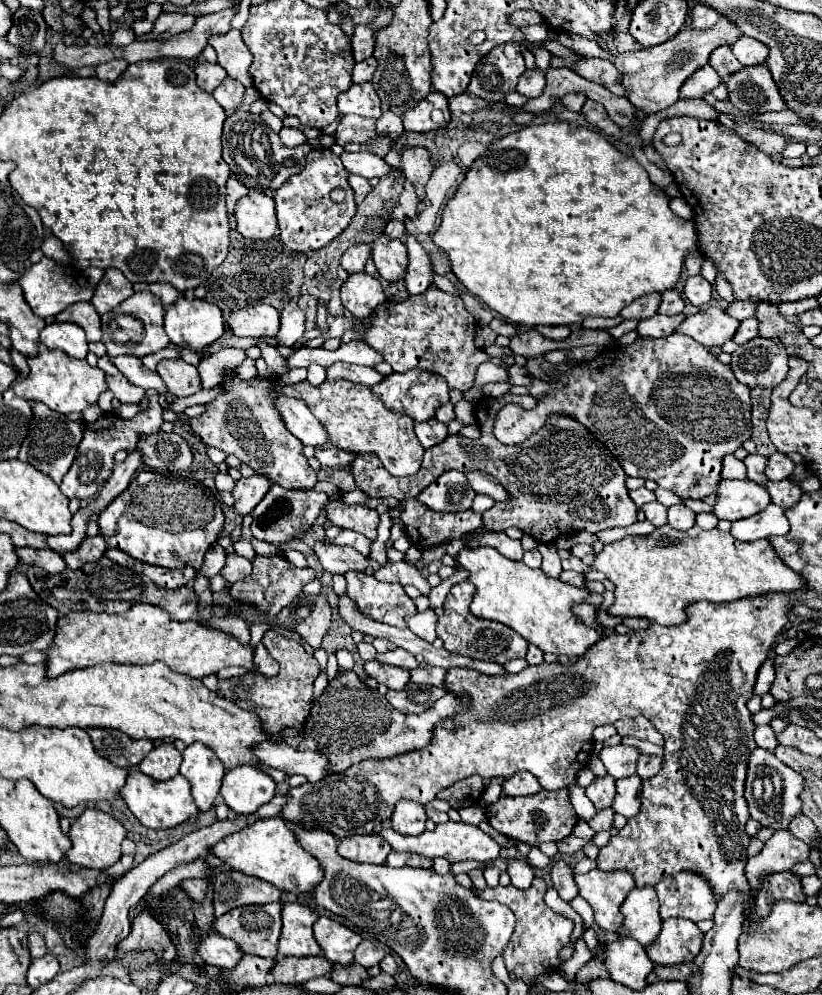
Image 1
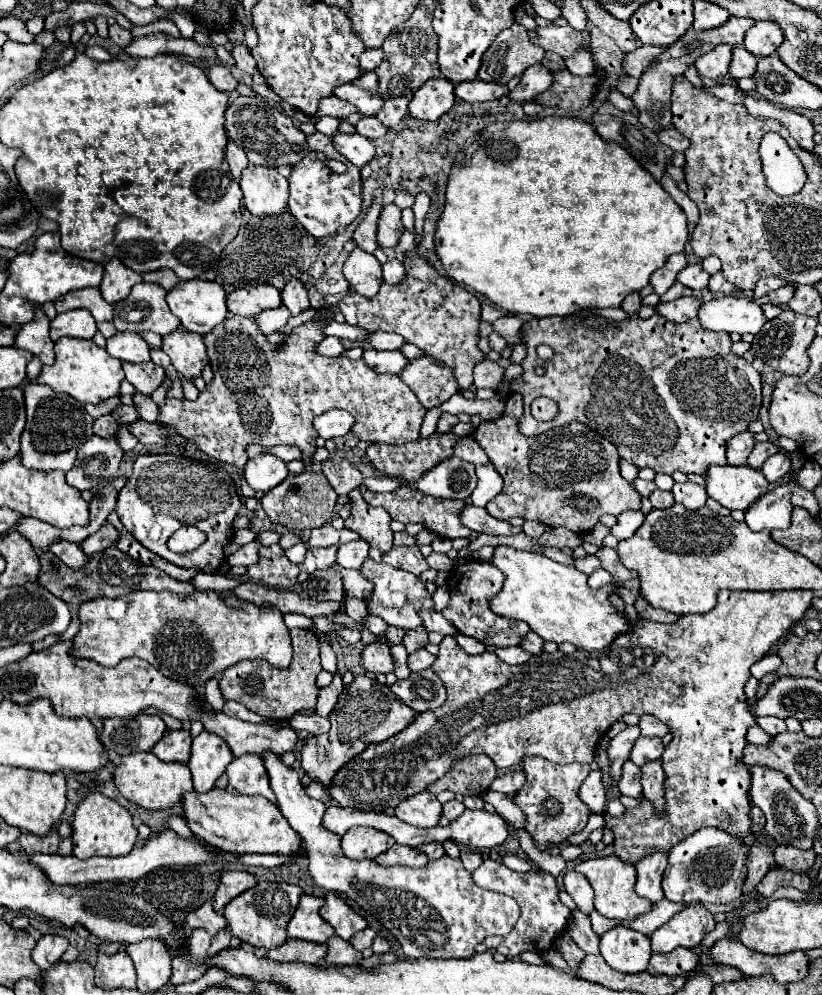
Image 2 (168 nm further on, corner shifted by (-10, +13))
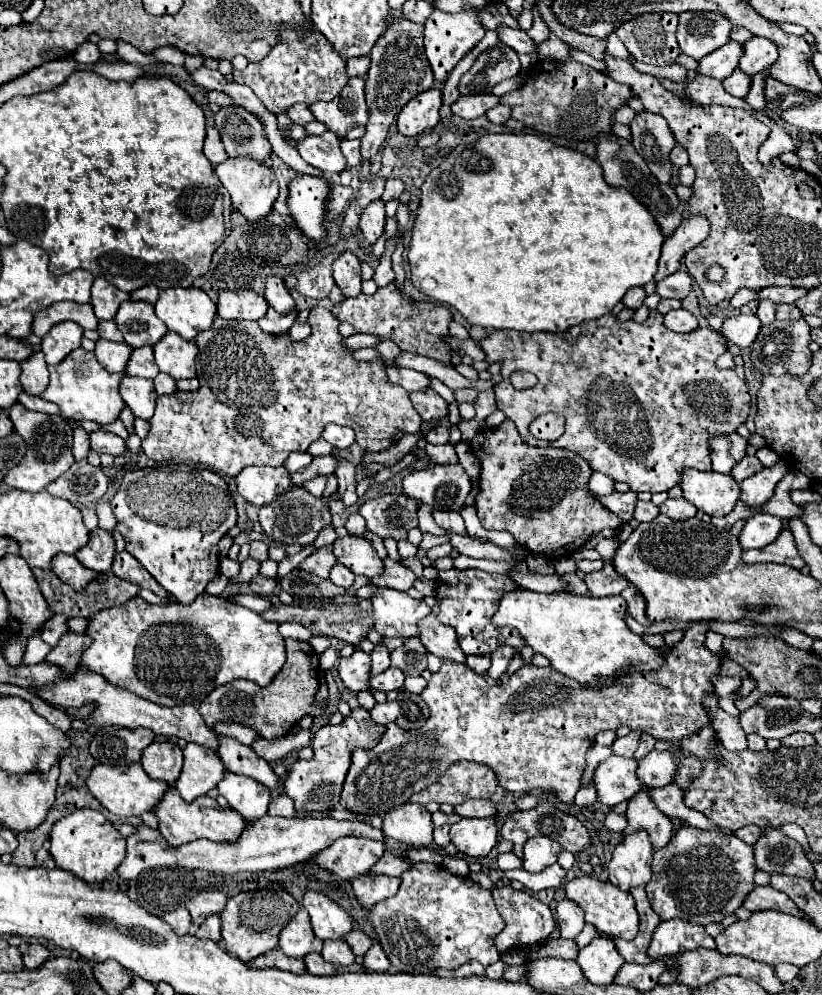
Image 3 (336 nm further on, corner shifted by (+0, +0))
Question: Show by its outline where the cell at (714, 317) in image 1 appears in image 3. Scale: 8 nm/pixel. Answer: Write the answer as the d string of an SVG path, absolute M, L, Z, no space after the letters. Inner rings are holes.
M734 315L734 317L724 319L720 333L728 343L734 343L740 349L744 349L754 343L760 331L760 325L762 323L756 315Z

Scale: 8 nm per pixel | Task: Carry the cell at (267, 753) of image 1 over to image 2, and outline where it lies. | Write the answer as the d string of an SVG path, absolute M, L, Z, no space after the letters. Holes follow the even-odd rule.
M198 712L198 720L204 724L204 730L222 736L234 756L262 754L264 750L282 756L294 750L298 740L290 726L276 730L268 724L250 724L240 718L230 718L224 712Z

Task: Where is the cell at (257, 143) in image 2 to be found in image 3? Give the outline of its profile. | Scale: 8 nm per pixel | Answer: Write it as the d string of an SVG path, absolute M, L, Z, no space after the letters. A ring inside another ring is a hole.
M230 105L214 115L214 125L220 131L224 149L230 157L252 157L264 163L272 155L272 145L264 133L262 121L244 107Z

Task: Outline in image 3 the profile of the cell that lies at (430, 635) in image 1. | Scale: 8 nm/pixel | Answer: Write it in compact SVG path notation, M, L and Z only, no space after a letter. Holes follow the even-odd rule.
M430 613L428 617L424 617L420 621L420 641L426 645L426 649L434 655L438 655L440 659L450 659L456 663L464 663L466 655L462 653L458 641L456 641L456 633L454 629L450 629L448 625L440 625L440 621L436 619L434 613Z

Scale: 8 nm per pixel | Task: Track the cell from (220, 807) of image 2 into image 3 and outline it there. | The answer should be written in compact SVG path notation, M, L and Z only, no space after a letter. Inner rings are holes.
M170 787L166 791L162 801L156 805L154 813L160 821L160 833L170 845L182 845L182 843L190 843L196 839L210 839L216 843L232 843L232 841L238 841L240 833L248 827L248 821L244 817L240 817L240 813L236 813L232 807L220 807L208 795L198 797L192 803L186 803L186 801L182 801L182 797L176 793L174 787Z

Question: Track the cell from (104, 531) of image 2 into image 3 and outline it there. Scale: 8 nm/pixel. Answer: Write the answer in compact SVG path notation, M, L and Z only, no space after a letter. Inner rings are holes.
M94 529L90 531L88 545L76 551L74 555L84 567L92 571L108 571L114 557L114 539L108 531Z

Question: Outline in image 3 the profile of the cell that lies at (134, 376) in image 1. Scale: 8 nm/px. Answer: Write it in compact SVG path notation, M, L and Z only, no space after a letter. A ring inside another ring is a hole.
M106 339L96 341L96 359L108 373L124 373L124 365L132 355L132 347L126 343L112 343Z

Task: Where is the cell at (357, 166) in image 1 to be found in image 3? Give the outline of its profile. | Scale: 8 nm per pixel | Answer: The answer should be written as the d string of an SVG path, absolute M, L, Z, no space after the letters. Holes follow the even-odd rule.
M326 131L324 135L308 135L298 143L298 153L308 165L324 173L340 175L346 169L344 155L340 153L340 139L332 131Z

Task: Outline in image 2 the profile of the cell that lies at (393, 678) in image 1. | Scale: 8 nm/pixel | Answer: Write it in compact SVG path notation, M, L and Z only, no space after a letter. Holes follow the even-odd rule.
M372 642L360 654L360 664L372 674L390 674L394 672L394 662L386 644Z

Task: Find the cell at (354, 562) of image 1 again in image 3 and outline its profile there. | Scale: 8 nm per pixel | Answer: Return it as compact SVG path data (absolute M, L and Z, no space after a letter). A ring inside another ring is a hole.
M336 563L332 567L332 571L330 571L330 581L336 583L336 585L340 585L340 587L344 587L344 589L350 589L352 587L354 577L356 575L346 565L340 565L340 563Z

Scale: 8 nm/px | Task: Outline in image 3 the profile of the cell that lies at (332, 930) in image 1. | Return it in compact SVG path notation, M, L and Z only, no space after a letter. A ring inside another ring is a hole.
M306 891L302 905L312 917L312 927L318 939L344 939L352 931L350 915L322 893Z

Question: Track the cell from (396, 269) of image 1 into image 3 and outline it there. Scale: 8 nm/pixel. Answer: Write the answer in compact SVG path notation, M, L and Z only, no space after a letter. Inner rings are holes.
M378 199L370 203L360 215L360 231L370 245L374 245L378 237L384 233L384 223L386 223L386 211L384 211L384 203Z

